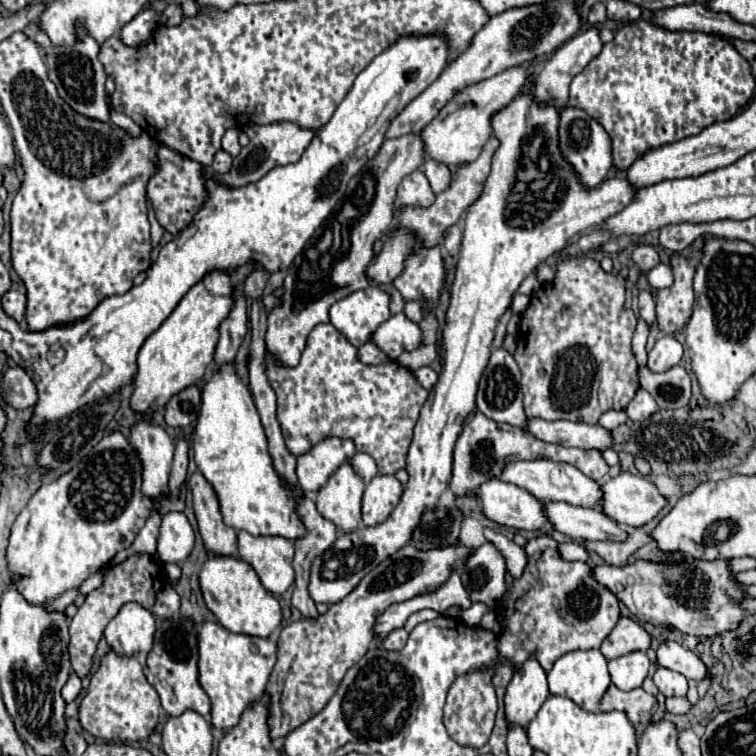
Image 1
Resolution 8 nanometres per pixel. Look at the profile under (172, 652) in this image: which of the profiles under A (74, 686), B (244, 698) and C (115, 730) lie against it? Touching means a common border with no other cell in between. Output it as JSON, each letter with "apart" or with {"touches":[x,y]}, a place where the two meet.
{"A":"apart","B":{"touches":[198,679]},"C":{"touches":[149,682]}}

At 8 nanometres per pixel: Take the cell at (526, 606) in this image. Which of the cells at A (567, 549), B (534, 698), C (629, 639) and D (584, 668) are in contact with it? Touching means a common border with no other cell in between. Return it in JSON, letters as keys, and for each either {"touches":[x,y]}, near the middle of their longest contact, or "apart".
{"A":{"touches":[567,560]},"B":{"touches":[538,662]},"C":{"touches":[609,632]},"D":{"touches":[569,652]}}

